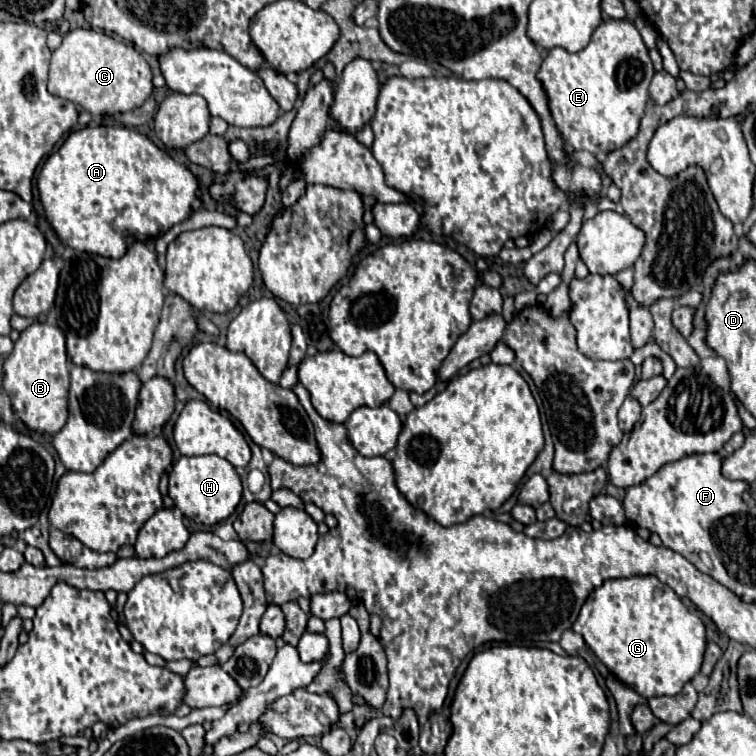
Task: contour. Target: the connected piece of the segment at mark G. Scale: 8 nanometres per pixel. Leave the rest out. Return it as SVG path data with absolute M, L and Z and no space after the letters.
M654 575L604 581L602 587L588 595L572 629L584 637L586 645L624 685L632 687L646 699L654 695L678 695L682 687L700 671L706 651L706 633L700 617L690 613L680 597Z

